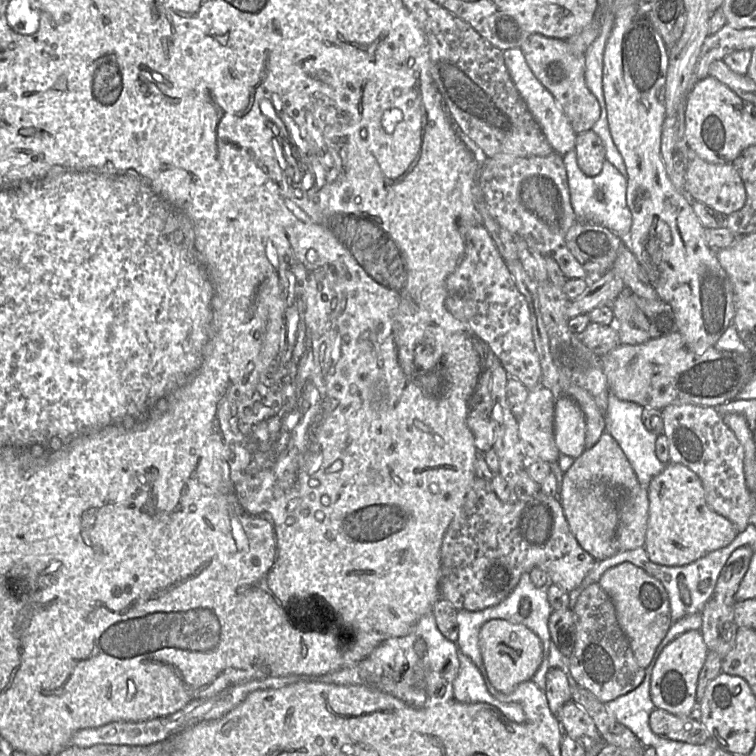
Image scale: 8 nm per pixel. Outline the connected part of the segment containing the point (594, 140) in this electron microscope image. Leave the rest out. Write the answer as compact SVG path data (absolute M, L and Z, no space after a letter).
M592 130L577 134L575 148L577 164L588 177L598 175L606 161L605 147L600 137Z

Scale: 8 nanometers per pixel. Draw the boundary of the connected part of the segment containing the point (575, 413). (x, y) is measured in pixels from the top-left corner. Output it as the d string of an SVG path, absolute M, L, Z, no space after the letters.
M560 397L554 402L554 439L561 455L578 458L585 448L586 421L575 400Z

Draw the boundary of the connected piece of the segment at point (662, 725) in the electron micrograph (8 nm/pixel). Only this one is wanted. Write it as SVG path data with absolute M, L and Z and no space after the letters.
M654 708L649 716L649 726L658 736L690 744L705 744L710 742L709 735L696 717L677 716L663 709Z

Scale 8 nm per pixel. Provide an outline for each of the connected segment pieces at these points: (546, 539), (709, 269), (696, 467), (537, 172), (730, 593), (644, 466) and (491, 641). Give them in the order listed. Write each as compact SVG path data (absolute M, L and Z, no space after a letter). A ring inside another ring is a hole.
M475 477L460 510L447 528L441 545L440 557L440 596L447 600L457 611L480 611L485 608L498 605L513 591L518 584L521 575L527 572L529 573L534 567L544 570L549 576L550 583L558 585L561 589L569 593L581 584L583 579L596 563L596 560L579 545L572 534L558 497L548 496L540 491L534 496L517 497L517 500L514 502L502 502L493 492L490 482L481 479L480 477Z
M628 5L624 8L618 10L614 17L613 28L611 34L607 40L605 51L604 51L604 63L603 63L603 94L606 104L607 120L609 125L609 130L612 139L622 156L624 161L626 171L627 171L627 192L626 192L626 202L627 206L632 214L632 226L630 233L626 238L626 244L630 251L634 254L637 261L645 271L650 280L651 284L655 288L657 295L661 301L668 304L675 316L677 324L677 332L682 336L688 349L696 352L702 353L709 347L714 346L726 329L733 322L735 316L735 302L734 302L734 289L733 285L725 272L725 270L720 265L717 258L717 251L710 248L705 239L705 228L696 216L691 200L684 192L678 191L670 179L665 170L664 162L661 157L661 134L662 125L665 119L665 103L664 103L664 89L666 83L666 76L668 70L668 47L666 46L663 38L658 33L658 31L652 25L646 12L641 10L638 5ZM658 222L664 222L670 229L671 233L671 243L662 245L662 240L658 236L657 226Z
M677 404L665 407L661 413L670 462L682 464L696 473L702 482L708 506L728 519L737 533L743 532L755 509L755 494L746 486L741 443L715 407Z
M554 151L544 157L516 157L508 154L498 154L483 158L480 169L480 185L491 216L512 235L521 236L543 256L554 259L567 280L588 279L587 272L570 252L565 242L566 233L578 222L578 219L570 201L563 157Z
M745 545L736 549L721 570L712 598L732 603L738 587L749 568L753 550Z
M611 394L608 398L608 407L604 415L605 431L617 442L633 471L635 472L641 487L647 489L651 480L663 471L666 464L660 462L655 454L655 442L657 436L648 431L642 421L643 407L631 401L625 401Z
M503 619L489 620L481 627L479 648L489 681L502 693L510 693L520 683L531 680L543 660L539 637L525 625Z

